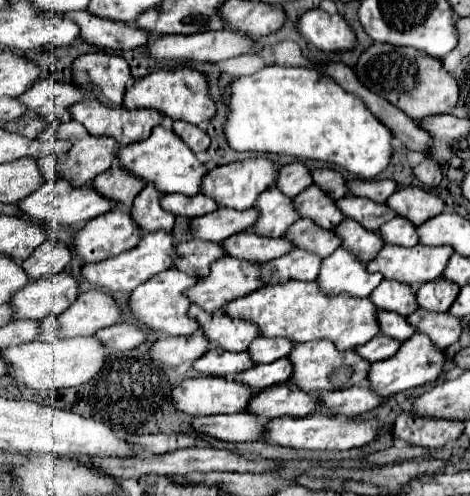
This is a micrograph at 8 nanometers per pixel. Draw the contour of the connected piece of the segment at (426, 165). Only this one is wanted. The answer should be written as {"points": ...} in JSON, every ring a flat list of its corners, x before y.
{"points":[[425,157,415,169,413,169,413,175,425,185,425,187,437,187,439,183,441,183,441,167,433,161,433,159,429,159,429,157]]}

